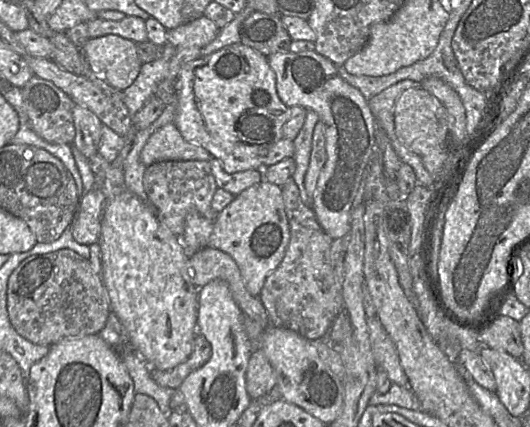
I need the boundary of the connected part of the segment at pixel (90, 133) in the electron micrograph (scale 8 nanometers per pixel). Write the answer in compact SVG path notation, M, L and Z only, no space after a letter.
M75 104L72 110L75 126L74 145L89 159L98 153L102 122L90 110Z

